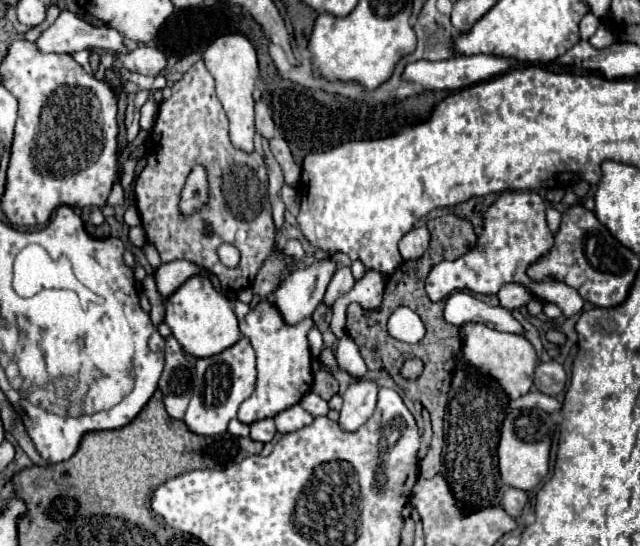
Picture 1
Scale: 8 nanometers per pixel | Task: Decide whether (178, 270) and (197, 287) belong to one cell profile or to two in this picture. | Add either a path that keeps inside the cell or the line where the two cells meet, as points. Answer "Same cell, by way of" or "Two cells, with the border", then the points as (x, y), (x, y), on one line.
Two cells, with the border (168, 298), (194, 275), (208, 277), (216, 291), (219, 291), (221, 294), (224, 293)

